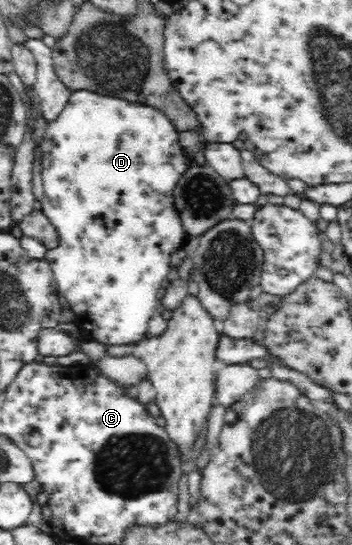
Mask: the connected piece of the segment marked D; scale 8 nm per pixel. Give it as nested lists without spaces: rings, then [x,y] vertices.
[[[74,90],[63,110],[48,123],[44,138],[40,142],[42,166],[42,182],[44,195],[41,200],[44,215],[54,226],[58,235],[58,244],[51,250],[47,250],[44,260],[51,266],[54,273],[58,292],[68,301],[69,307],[75,313],[74,321],[82,330],[89,332],[93,340],[103,344],[133,345],[145,338],[148,332],[148,322],[155,316],[157,310],[157,290],[163,286],[172,266],[170,265],[171,254],[182,249],[185,242],[190,238],[185,233],[185,227],[181,223],[181,211],[177,208],[173,190],[177,188],[181,178],[188,173],[193,165],[194,157],[187,154],[184,146],[179,141],[179,130],[173,122],[157,107],[134,103],[124,98],[103,96],[90,90]]]

